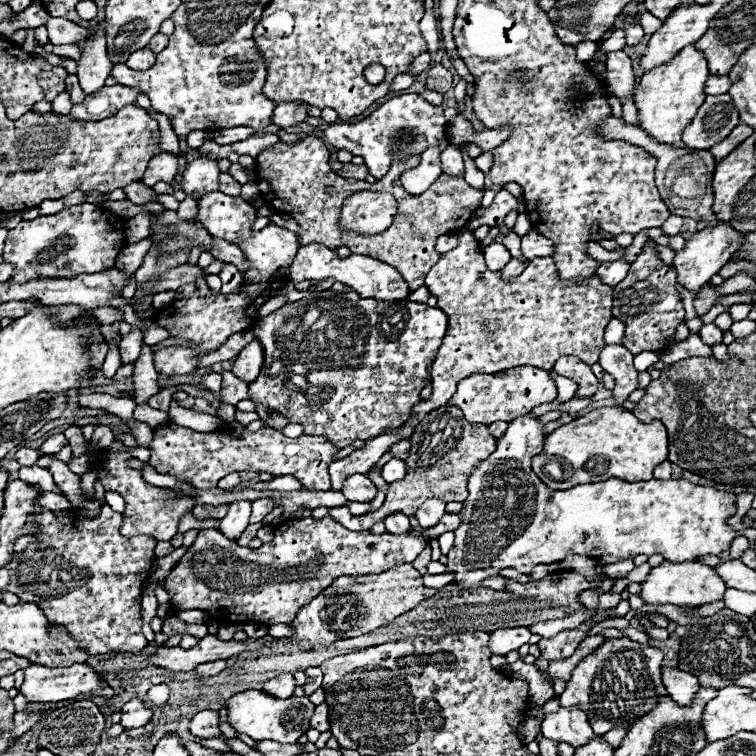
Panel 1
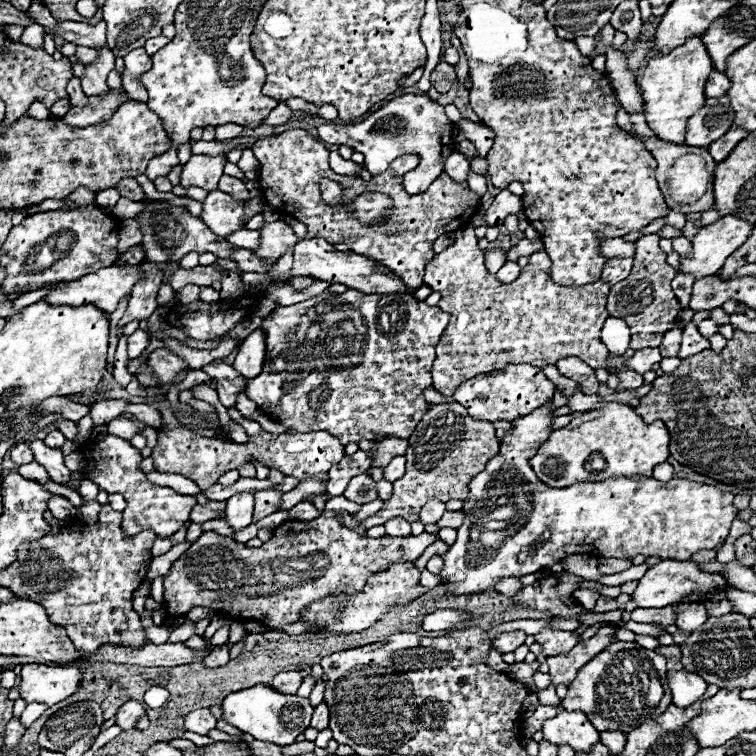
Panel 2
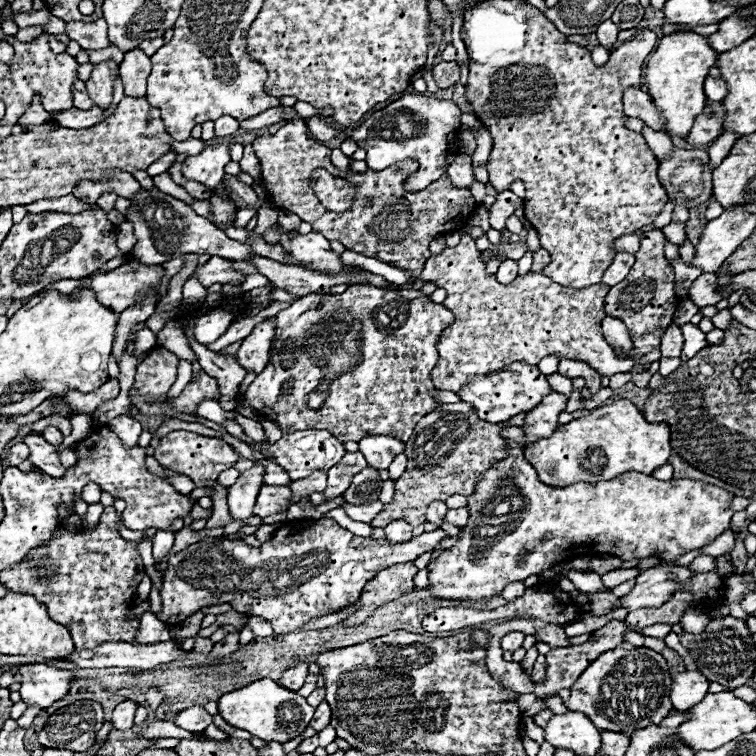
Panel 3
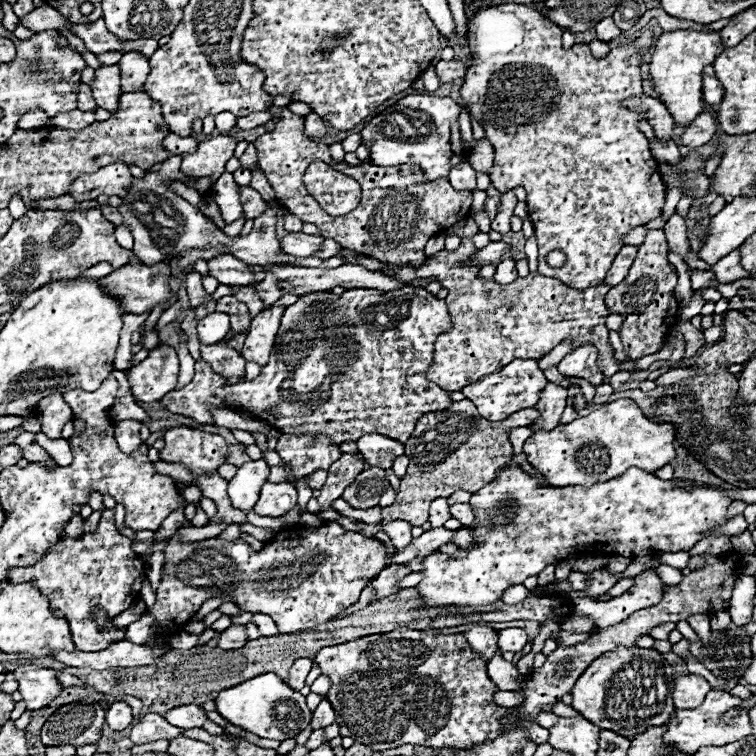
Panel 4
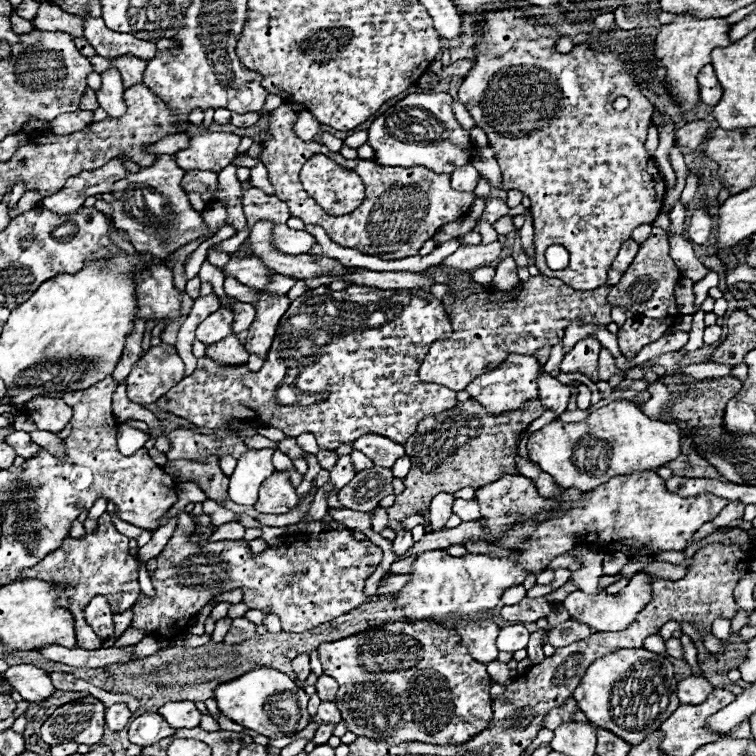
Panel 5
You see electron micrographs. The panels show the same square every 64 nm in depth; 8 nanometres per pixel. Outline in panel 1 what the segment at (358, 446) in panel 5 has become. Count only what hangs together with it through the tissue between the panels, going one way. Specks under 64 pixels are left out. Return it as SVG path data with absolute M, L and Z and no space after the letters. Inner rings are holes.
M398 440L396 444L392 444L388 448L388 452L394 456L394 458L400 458L400 460L406 460L410 456L410 440Z

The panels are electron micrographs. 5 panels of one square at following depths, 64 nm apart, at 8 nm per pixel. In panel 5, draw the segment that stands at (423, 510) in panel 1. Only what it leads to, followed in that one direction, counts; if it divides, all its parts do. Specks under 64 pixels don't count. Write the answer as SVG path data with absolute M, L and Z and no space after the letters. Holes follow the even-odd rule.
M448 492L436 494L432 498L432 502L430 502L430 526L432 526L432 530L438 530L446 524L446 520L452 514L452 504L454 504L454 494L448 494Z

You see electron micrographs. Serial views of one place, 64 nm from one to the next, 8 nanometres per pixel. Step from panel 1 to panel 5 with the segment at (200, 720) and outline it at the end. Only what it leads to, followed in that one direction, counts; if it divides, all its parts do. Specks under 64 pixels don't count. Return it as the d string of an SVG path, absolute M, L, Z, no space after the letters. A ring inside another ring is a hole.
M180 700L180 702L166 702L158 714L176 730L176 728L196 728L200 724L200 712L196 710L194 702Z

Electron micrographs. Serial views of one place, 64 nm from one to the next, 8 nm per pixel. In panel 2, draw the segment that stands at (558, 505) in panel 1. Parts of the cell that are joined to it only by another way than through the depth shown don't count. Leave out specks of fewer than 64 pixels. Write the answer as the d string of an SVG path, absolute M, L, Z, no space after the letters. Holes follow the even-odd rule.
M548 400L544 406L536 408L534 412L526 414L526 416L520 416L518 420L514 420L514 430L508 432L504 438L502 438L502 444L500 444L500 452L486 464L484 472L476 474L472 480L470 480L470 494L468 498L464 500L464 524L458 528L458 538L456 542L448 548L448 552L442 556L444 560L444 566L440 570L440 584L446 588L446 594L472 594L472 592L484 592L484 590L494 590L494 584L500 582L502 578L522 578L522 576L528 576L528 574L536 574L540 568L550 568L552 564L556 562L562 562L566 556L570 554L590 554L590 556L596 556L596 558L628 558L632 560L634 556L642 554L642 556L658 556L662 560L688 560L694 552L698 550L714 550L722 540L728 538L728 532L730 532L730 522L736 518L736 508L732 506L732 500L734 500L734 494L732 492L722 492L714 486L708 486L708 484L700 484L700 482L692 482L692 480L682 480L682 478L672 478L670 482L660 482L656 478L644 478L644 476L620 476L620 478L608 478L604 482L578 482L578 484L572 484L568 488L550 488L546 484L542 484L536 474L532 472L532 466L528 464L528 460L536 454L538 446L552 434L552 420L554 420L554 410L552 408L552 400Z

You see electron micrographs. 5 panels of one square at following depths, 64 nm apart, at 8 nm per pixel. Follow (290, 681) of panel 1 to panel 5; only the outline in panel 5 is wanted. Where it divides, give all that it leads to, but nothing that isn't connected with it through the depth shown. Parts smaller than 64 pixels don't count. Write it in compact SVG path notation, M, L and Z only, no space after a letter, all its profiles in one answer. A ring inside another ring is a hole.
M300 654L292 660L292 666L294 666L294 672L296 672L296 678L298 682L304 682L306 676L310 674L310 656L308 654Z

